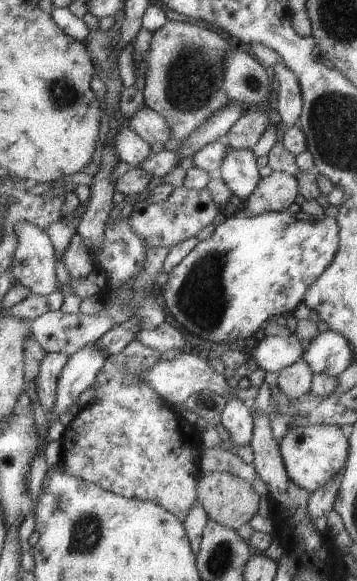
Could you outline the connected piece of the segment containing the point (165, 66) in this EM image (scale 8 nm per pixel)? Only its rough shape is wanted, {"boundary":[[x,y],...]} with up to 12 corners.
{"boundary":[[167,20],[144,54],[145,106],[185,139],[232,103],[218,30]]}

